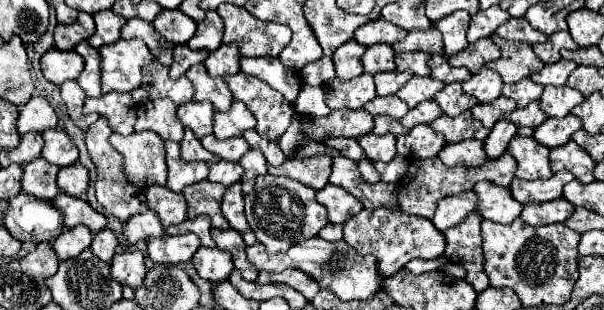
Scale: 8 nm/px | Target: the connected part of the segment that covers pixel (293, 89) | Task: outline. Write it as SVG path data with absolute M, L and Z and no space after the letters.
M241 56L241 72L263 80L273 90L281 92L283 98L289 100L291 104L297 100L297 94L303 84L303 80L299 78L299 74L295 70L285 70L285 66L281 66L279 58L265 58L265 56L263 58L245 58L245 56Z

